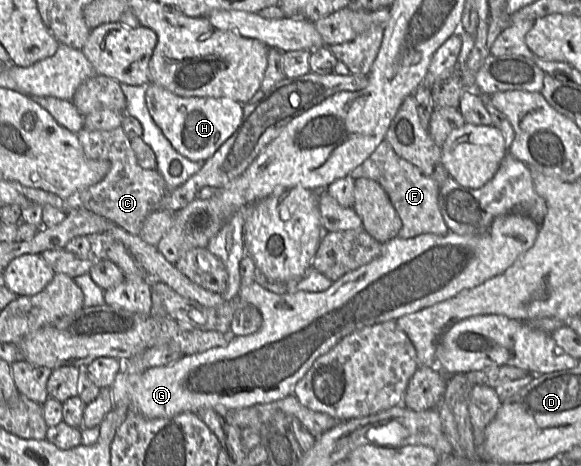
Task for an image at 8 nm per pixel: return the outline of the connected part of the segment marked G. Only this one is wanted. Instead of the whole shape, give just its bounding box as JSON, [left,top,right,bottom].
[110,213,539,419]

